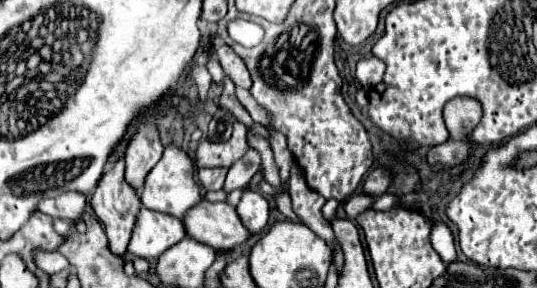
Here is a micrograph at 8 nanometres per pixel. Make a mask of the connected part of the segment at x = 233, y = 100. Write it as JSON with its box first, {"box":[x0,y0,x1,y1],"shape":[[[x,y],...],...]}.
{"box":[219,77,253,129],"shape":[[[225,77],[225,83],[223,83],[223,93],[221,93],[221,97],[219,97],[219,107],[223,109],[227,109],[227,111],[231,111],[241,123],[245,123],[249,129],[251,129],[251,125],[253,125],[253,119],[249,117],[249,113],[241,107],[241,103],[237,101],[237,97],[235,97],[235,85]]]}

